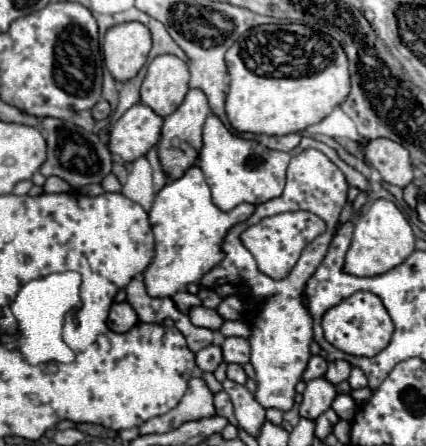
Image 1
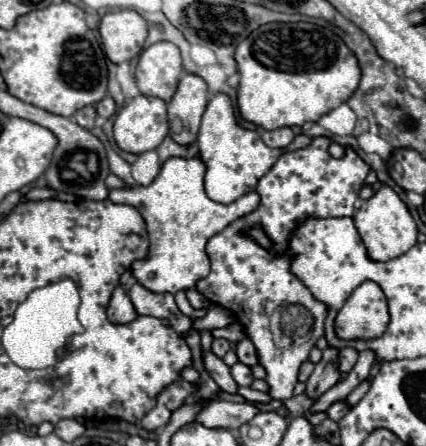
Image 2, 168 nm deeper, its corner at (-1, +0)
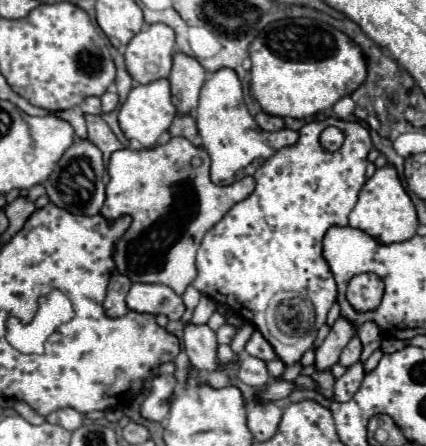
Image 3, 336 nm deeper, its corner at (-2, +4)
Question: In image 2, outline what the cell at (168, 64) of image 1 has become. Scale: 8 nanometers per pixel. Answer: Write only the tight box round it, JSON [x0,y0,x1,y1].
[135,42,183,102]

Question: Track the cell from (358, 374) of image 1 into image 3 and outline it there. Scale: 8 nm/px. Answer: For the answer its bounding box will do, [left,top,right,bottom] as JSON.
[358,322,382,362]

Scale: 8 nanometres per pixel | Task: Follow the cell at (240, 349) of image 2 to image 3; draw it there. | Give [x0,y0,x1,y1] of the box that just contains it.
[246,330,276,362]

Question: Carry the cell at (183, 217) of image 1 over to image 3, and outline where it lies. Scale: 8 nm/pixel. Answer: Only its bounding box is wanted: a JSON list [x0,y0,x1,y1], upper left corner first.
[100,136,256,294]

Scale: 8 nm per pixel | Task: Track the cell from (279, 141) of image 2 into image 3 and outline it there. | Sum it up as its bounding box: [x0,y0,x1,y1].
[256,112,284,132]

